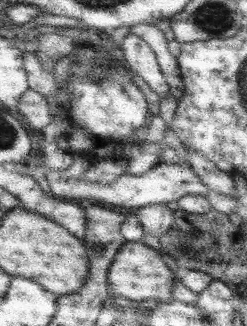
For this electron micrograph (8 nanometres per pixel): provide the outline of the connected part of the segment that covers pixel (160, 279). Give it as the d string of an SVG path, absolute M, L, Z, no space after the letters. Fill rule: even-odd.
M128 242L118 249L107 270L106 282L120 302L132 301L144 305L166 303L172 300L171 287L173 274L163 263L159 252L145 246L142 242Z

